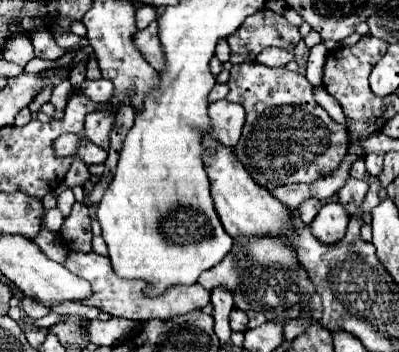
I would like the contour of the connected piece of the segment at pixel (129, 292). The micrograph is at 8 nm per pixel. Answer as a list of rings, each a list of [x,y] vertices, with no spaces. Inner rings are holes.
[[[69,252],[63,266],[67,270],[71,270],[73,274],[77,274],[79,278],[85,278],[89,284],[91,284],[91,298],[83,298],[81,304],[85,306],[95,306],[99,308],[101,312],[107,312],[115,318],[127,318],[127,320],[139,320],[139,322],[145,322],[145,320],[151,320],[151,318],[159,318],[159,320],[165,320],[165,318],[173,318],[173,316],[179,316],[179,314],[187,314],[187,312],[193,312],[193,310],[201,310],[205,304],[209,304],[209,298],[211,298],[211,292],[207,292],[201,284],[193,284],[193,286],[175,286],[171,290],[167,290],[165,294],[161,296],[155,296],[155,298],[147,298],[143,294],[143,288],[145,288],[145,282],[141,280],[125,280],[125,278],[119,278],[113,268],[111,268],[111,262],[109,258],[105,256],[99,256],[95,252],[87,252],[87,254],[79,254],[79,252]]]

